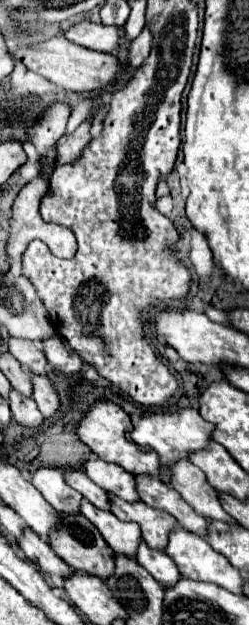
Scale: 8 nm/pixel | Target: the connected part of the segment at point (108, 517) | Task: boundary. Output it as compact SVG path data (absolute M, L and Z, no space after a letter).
M83 499L81 503L81 513L99 529L99 533L115 551L115 555L127 555L129 559L135 559L139 543L143 541L137 523L119 521L111 511L101 511L87 499Z

